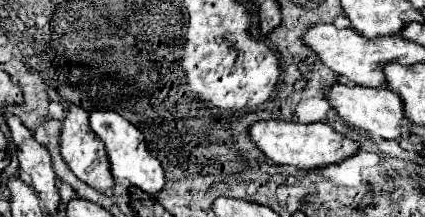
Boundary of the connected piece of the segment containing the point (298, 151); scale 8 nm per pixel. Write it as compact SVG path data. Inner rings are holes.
M259 120L249 126L247 130L249 140L275 164L289 164L295 168L319 168L327 164L341 162L357 152L357 142L345 138L343 134L337 134L329 124L297 124L297 122L285 122L285 120Z

